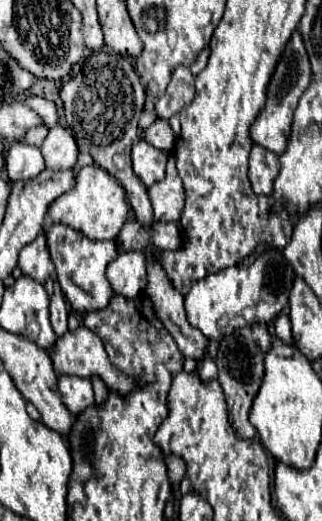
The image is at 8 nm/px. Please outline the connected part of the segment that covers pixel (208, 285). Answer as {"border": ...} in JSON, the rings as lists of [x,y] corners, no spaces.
{"border":[[[270,248],[262,252],[252,264],[236,264],[198,280],[184,296],[188,322],[206,338],[216,342],[220,342],[226,334],[232,334],[236,328],[268,324],[288,306],[290,284],[294,278],[296,274],[290,270],[290,262],[282,258],[280,250]]]}

